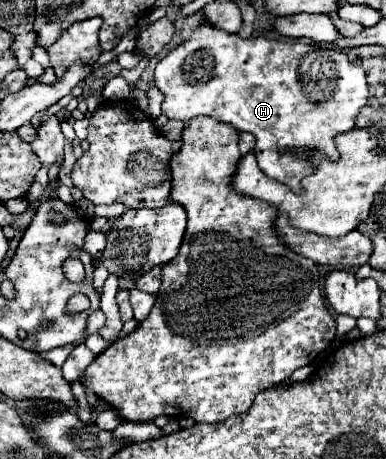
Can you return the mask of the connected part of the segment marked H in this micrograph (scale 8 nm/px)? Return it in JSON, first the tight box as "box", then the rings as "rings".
{"box":[154,20,368,194],"rings":[[[202,20],[198,28],[192,30],[192,36],[170,50],[154,70],[156,88],[164,94],[162,112],[174,120],[190,120],[198,114],[214,116],[222,122],[232,124],[238,130],[250,132],[256,136],[256,160],[258,166],[278,182],[290,186],[296,194],[302,186],[300,180],[312,174],[310,154],[312,150],[320,150],[328,158],[336,160],[338,152],[334,148],[334,136],[338,132],[354,130],[354,120],[360,108],[368,100],[368,84],[364,78],[364,70],[360,66],[350,64],[348,56],[342,50],[324,48],[312,42],[300,40],[268,40],[264,36],[258,38],[240,38],[238,34],[228,34],[210,22]]]}

